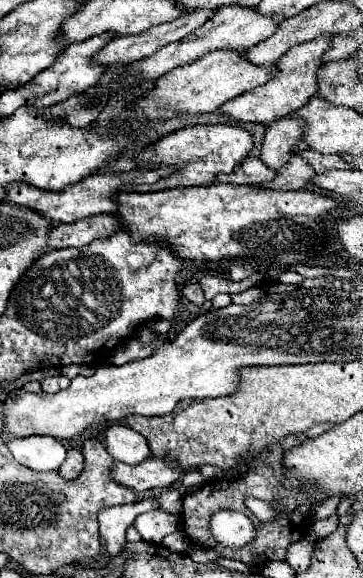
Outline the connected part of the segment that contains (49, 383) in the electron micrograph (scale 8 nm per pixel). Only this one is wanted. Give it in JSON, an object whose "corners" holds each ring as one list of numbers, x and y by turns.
{"corners":[[51,376,51,378,45,378,45,380,41,382,41,386,43,386,43,392,55,394,55,392,67,388,69,382,71,382,71,380,69,380,67,376]]}

